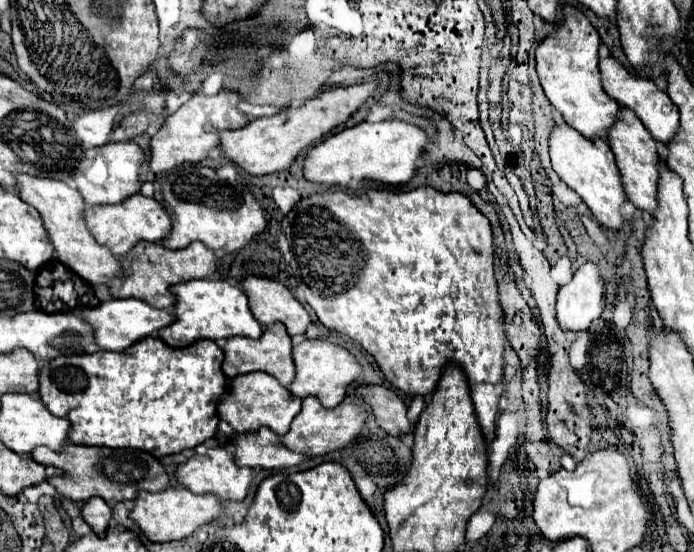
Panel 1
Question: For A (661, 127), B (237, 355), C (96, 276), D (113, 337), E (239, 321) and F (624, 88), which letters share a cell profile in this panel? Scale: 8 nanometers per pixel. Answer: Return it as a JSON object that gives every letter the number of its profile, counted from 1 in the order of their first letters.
{"A":1,"B":2,"C":3,"D":4,"E":5,"F":1}

